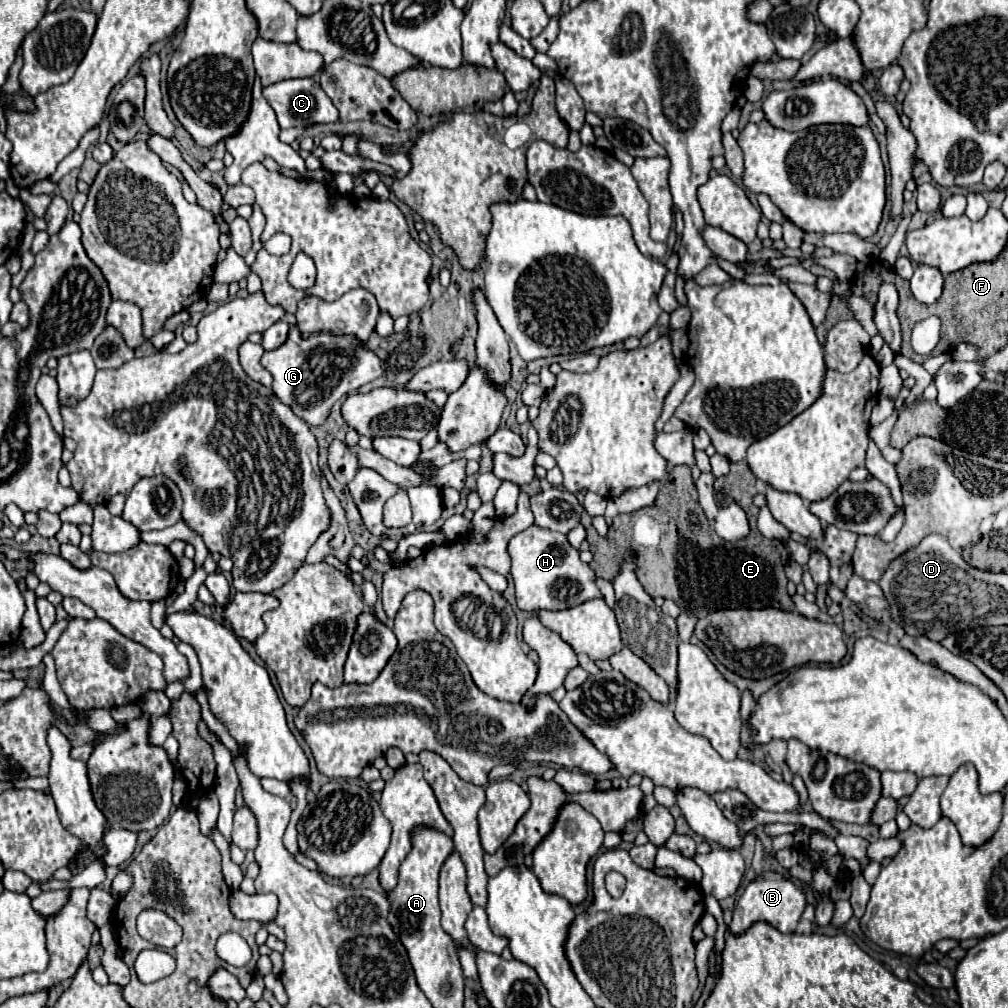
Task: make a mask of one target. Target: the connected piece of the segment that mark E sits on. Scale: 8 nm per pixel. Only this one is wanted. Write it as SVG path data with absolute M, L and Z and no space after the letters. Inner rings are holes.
M745 460L733 462L731 464L731 472L723 478L723 488L731 490L731 494L733 494L731 498L735 498L739 502L749 519L750 534L739 542L739 546L737 544L729 546L723 538L719 538L714 530L711 530L711 526L709 526L709 522L699 506L697 490L693 485L695 485L695 481L691 478L689 466L685 466L685 464L673 466L673 470L667 474L667 480L659 488L655 504L647 506L647 508L639 510L639 512L633 512L633 514L619 514L613 520L607 538L597 538L597 530L591 524L591 516L587 512L583 512L581 514L581 524L587 530L587 542L589 542L591 554L593 554L593 562L589 564L591 570L595 572L596 576L601 576L605 580L613 580L615 572L619 570L619 560L623 560L623 556L633 550L635 558L637 558L637 576L639 576L643 586L647 584L647 588L645 588L647 594L649 596L663 596L663 598L669 598L669 600L677 602L677 606L681 606L681 610L685 610L687 614L691 612L689 616L703 618L709 612L715 612L719 608L743 608L743 606L745 608L767 608L767 606L771 606L771 608L793 612L793 600L787 594L787 576L785 576L785 564L789 560L789 555L785 546L783 546L783 542L763 538L757 528L757 513L759 509L753 504L753 496L757 494L757 488L755 488L755 476L749 470L747 462ZM691 510L695 510L703 518L703 524L699 528L691 528L691 524L687 524L687 520L685 520L687 512L691 512ZM641 516L651 516L653 520L657 520L661 524L661 538L663 540L659 544L643 546L643 544L639 544L639 542L635 542L631 538L631 524L635 524L633 520L641 518Z

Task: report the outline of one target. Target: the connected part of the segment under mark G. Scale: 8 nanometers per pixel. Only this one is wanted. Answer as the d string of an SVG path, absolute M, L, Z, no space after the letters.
M297 326L289 328L287 340L273 350L265 352L261 364L273 376L273 392L277 398L291 406L291 410L303 418L307 424L323 424L329 416L331 406L345 398L351 390L375 380L381 376L381 360L379 356L367 348L353 334L331 334L317 332L311 336L303 336Z

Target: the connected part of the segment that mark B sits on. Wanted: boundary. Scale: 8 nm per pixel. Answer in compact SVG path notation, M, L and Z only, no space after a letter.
M761 872L755 876L755 880L745 888L745 892L741 894L739 902L733 908L733 920L729 924L729 930L735 934L745 932L753 922L765 920L771 926L775 926L779 932L787 934L787 932L795 932L797 922L805 910L805 892L801 886L797 886L789 876L783 876L779 872Z

